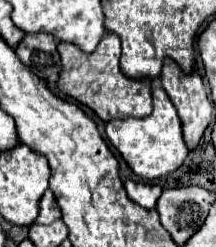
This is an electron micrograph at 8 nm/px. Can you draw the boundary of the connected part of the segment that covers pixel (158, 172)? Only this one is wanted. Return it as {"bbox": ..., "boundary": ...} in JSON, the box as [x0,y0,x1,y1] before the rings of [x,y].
{"bbox":[105,86,189,180],"boundary":[[[161,86],[153,88],[153,112],[149,116],[111,120],[105,128],[105,134],[111,140],[111,144],[121,152],[131,170],[147,180],[155,180],[177,170],[183,164],[185,156],[189,154],[189,148],[183,142],[183,128],[179,114]]]}

